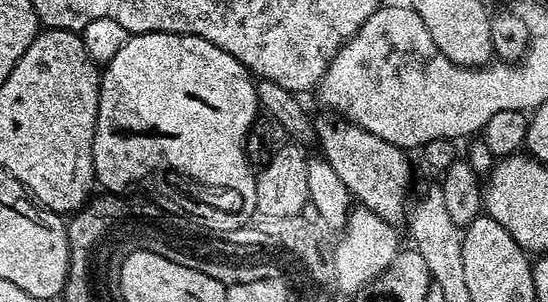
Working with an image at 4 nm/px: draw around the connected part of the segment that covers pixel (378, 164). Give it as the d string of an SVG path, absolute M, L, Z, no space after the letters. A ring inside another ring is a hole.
M333 115L317 117L315 121L315 141L321 144L320 156L335 170L335 175L343 179L347 191L360 208L375 211L384 221L401 223L407 217L409 184L413 181L413 169L409 166L406 150L395 147L363 127L338 119Z

